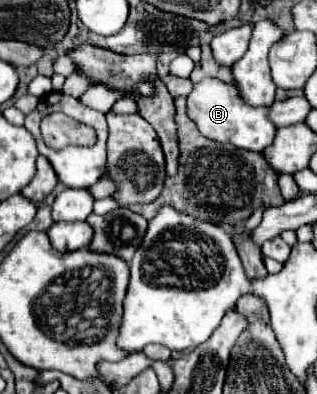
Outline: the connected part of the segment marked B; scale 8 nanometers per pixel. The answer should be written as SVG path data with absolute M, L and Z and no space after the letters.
M204 78L192 88L192 92L188 94L186 114L190 114L190 120L194 120L194 124L206 138L222 144L232 144L244 150L262 152L274 140L276 134L276 126L268 120L268 108L248 106L236 94L232 84L224 84L216 78Z

